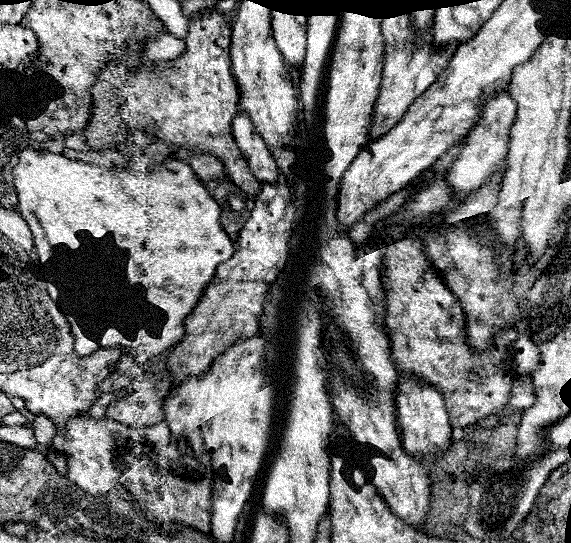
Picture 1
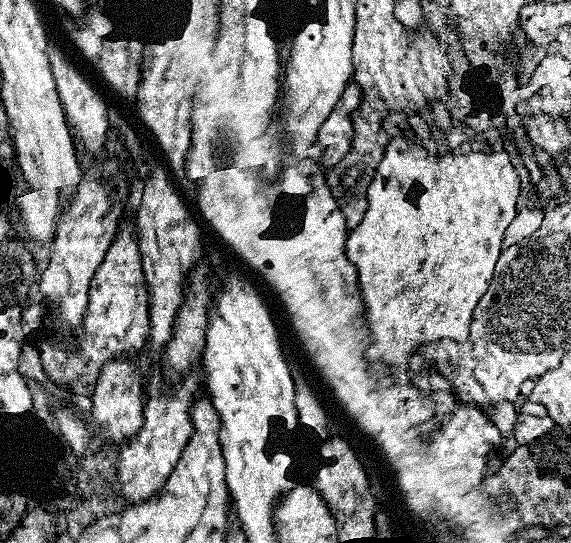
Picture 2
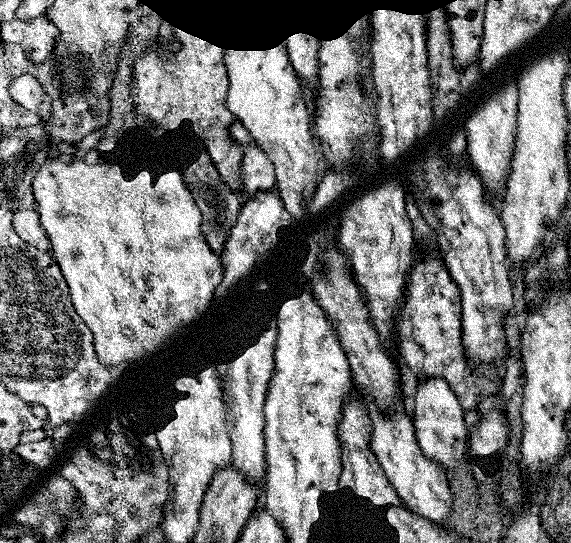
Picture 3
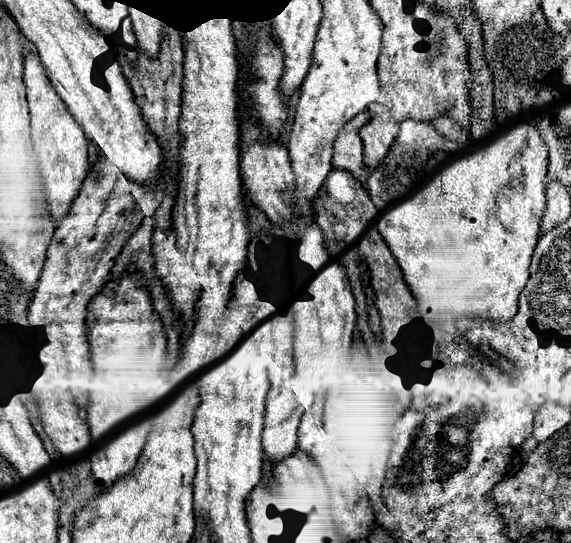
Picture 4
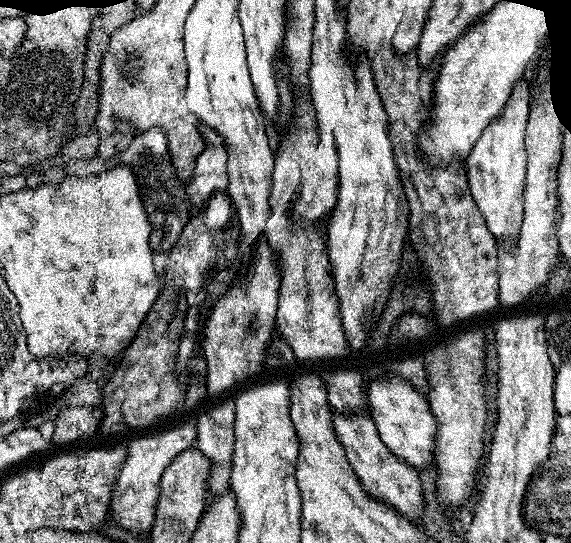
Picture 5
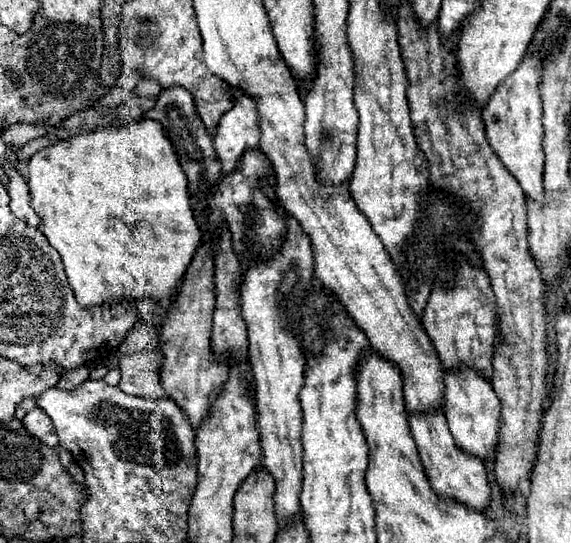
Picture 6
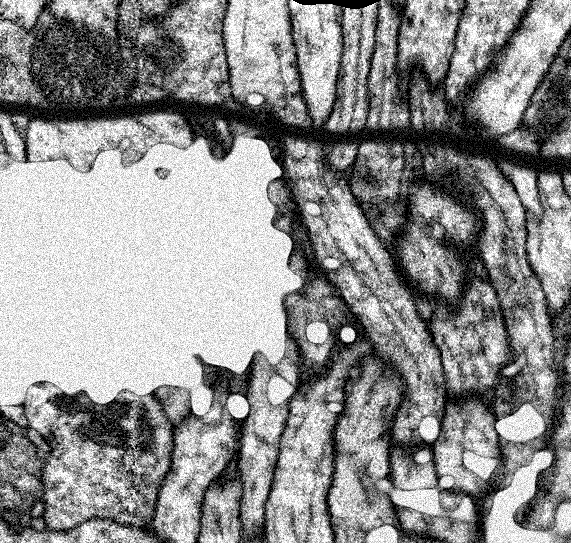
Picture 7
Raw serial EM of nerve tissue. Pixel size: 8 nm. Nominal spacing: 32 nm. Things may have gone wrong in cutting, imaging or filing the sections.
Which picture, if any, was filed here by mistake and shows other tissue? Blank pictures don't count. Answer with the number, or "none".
none

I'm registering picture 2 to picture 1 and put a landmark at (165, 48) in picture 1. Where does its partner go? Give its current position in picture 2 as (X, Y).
(406, 15)

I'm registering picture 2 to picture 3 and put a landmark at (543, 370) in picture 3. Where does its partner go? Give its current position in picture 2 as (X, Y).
(4, 358)

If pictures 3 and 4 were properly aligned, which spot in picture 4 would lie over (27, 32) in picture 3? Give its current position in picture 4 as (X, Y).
(569, 9)

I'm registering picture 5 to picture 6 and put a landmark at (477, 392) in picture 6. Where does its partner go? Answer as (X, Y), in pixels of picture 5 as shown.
(409, 406)

